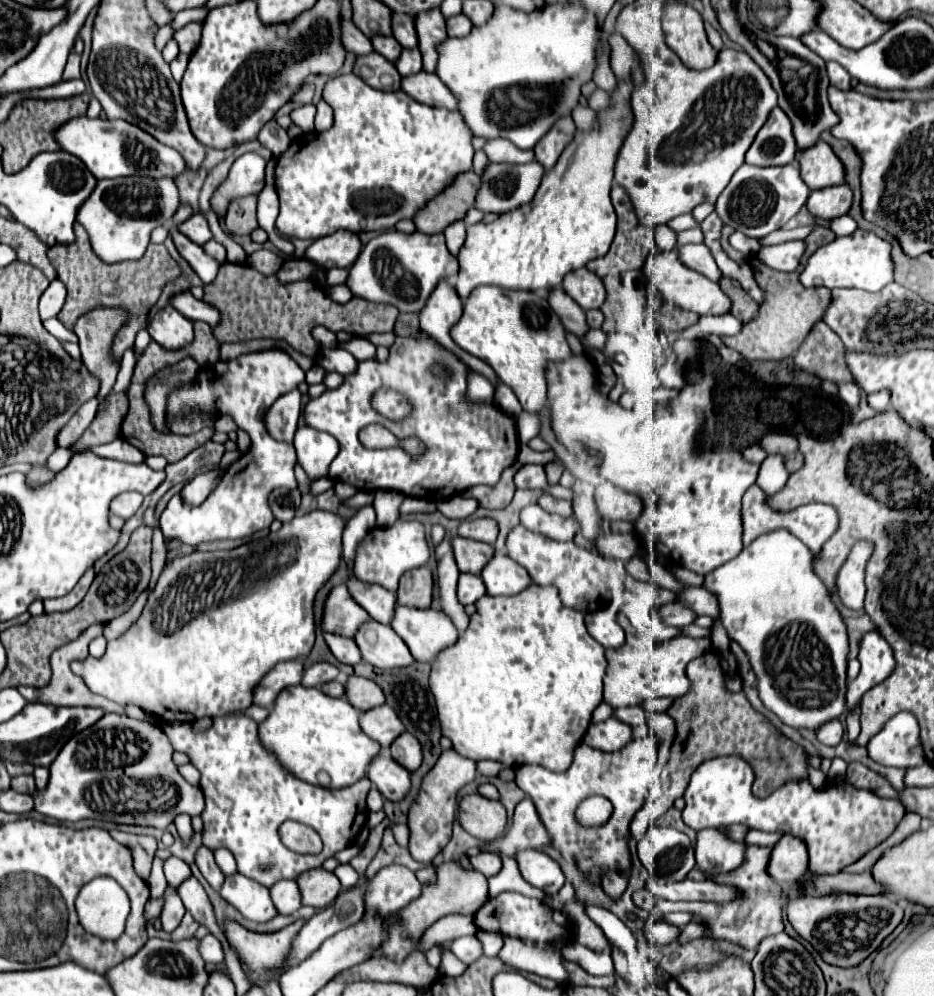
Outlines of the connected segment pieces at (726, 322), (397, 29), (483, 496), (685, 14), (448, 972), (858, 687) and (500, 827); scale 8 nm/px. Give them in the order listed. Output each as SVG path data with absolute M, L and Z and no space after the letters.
M718 315L718 317L700 317L698 321L700 327L700 339L706 339L708 335L716 335L716 337L732 337L740 333L742 323L732 315Z
M392 13L392 31L394 31L396 41L404 49L418 47L418 35L416 35L416 27L414 27L412 17L408 17L404 13Z
M516 463L514 467L506 469L506 471L502 473L502 481L500 481L498 485L494 485L494 487L476 485L476 487L466 489L464 495L478 499L480 507L484 507L484 509L490 509L490 511L494 511L494 509L504 509L504 507L512 501L512 497L514 497L516 485L514 485L512 477L514 477L514 471L516 471L520 465L522 465L522 463Z
M672 1L664 5L662 29L668 47L690 69L708 69L716 61L716 51L706 39L702 17L686 3Z
M438 944L438 946L442 947L442 963L439 967L440 973L450 977L463 974L468 968L468 965L458 960L447 946L443 944Z
M866 633L862 643L860 643L860 655L858 661L862 663L860 675L848 683L848 709L852 709L862 695L882 683L882 679L888 679L892 671L896 669L896 659L892 647L884 641L880 633Z
M468 795L460 803L460 825L476 839L494 841L508 831L510 821L500 801L490 801L482 795Z

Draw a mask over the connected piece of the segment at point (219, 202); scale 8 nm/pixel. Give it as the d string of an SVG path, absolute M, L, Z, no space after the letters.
M244 153L238 157L228 173L228 179L212 197L214 211L222 217L226 215L226 207L234 197L260 193L264 189L264 167L266 161L258 153Z

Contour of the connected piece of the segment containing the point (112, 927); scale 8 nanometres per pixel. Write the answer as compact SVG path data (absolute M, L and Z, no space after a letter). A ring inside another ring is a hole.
M96 877L80 889L76 897L76 913L86 933L102 941L116 941L124 933L126 919L130 915L130 899L126 891L112 877Z

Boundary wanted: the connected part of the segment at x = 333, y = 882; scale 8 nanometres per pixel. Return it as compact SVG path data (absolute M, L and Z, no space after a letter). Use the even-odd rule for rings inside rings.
M310 869L298 877L298 887L302 893L302 903L324 909L332 905L342 891L340 881L336 879L334 873L324 871L324 869Z

